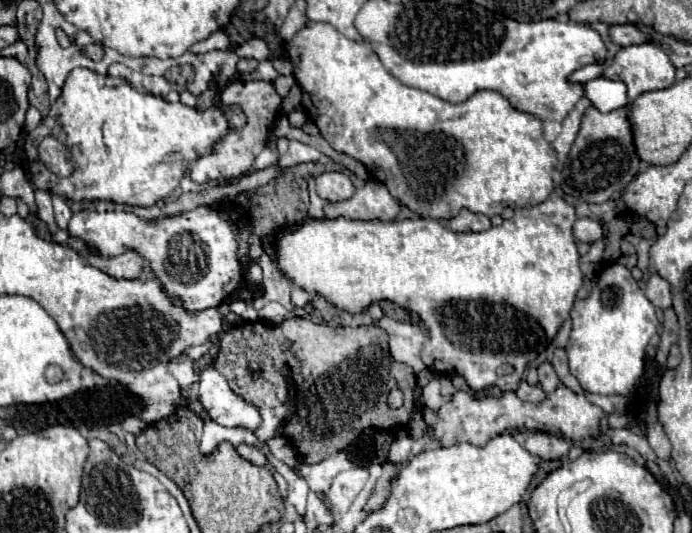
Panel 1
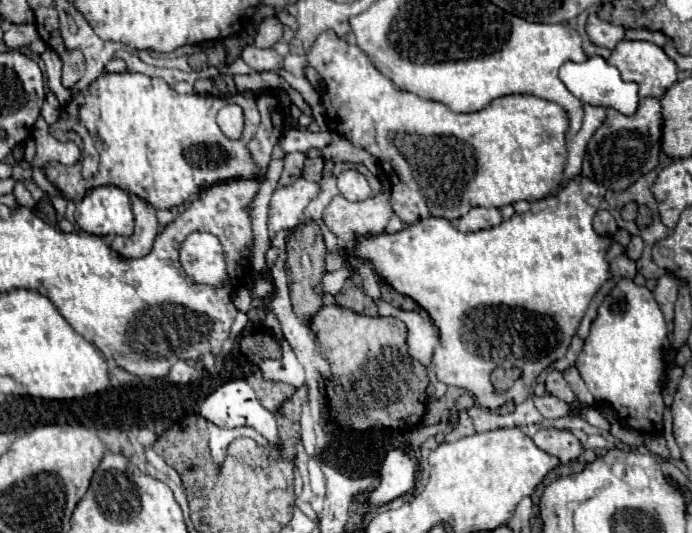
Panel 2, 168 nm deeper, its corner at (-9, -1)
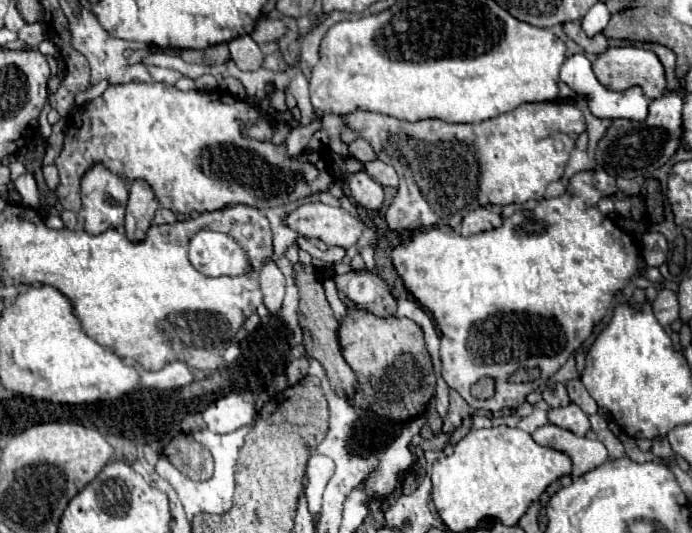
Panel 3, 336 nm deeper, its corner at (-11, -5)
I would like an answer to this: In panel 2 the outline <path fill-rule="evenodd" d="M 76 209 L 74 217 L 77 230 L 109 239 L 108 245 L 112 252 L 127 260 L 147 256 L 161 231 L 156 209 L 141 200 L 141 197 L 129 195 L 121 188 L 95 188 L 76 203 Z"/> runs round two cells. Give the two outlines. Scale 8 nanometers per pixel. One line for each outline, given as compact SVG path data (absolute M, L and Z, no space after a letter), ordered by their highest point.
M101 186L76 203L75 222L79 232L104 238L129 237L134 232L130 195L121 188Z
M130 195L130 201L134 214L134 232L129 237L111 237L108 243L113 253L127 260L147 256L161 231L155 208L138 196Z

